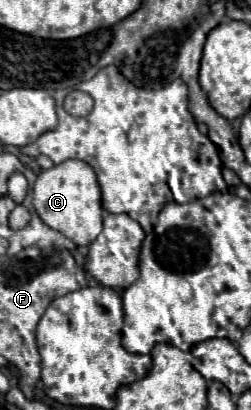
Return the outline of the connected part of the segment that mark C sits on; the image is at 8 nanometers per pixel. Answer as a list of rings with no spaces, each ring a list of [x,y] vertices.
[[[65,160],[49,170],[41,170],[33,188],[33,206],[39,218],[53,230],[65,234],[77,246],[89,246],[101,232],[103,208],[95,170],[83,160]]]

